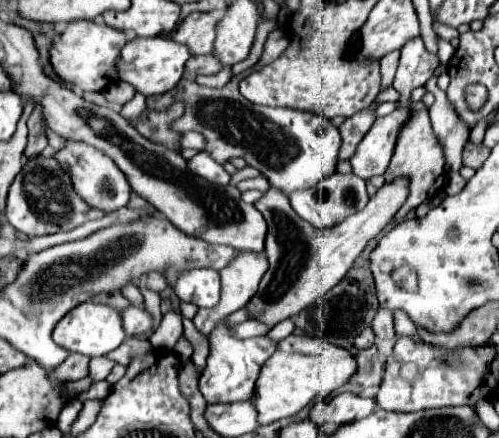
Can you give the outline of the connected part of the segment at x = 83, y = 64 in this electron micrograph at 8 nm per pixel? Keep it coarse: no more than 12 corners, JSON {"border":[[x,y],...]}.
{"border":[[75,20],[51,44],[63,82],[101,92],[127,38]]}

